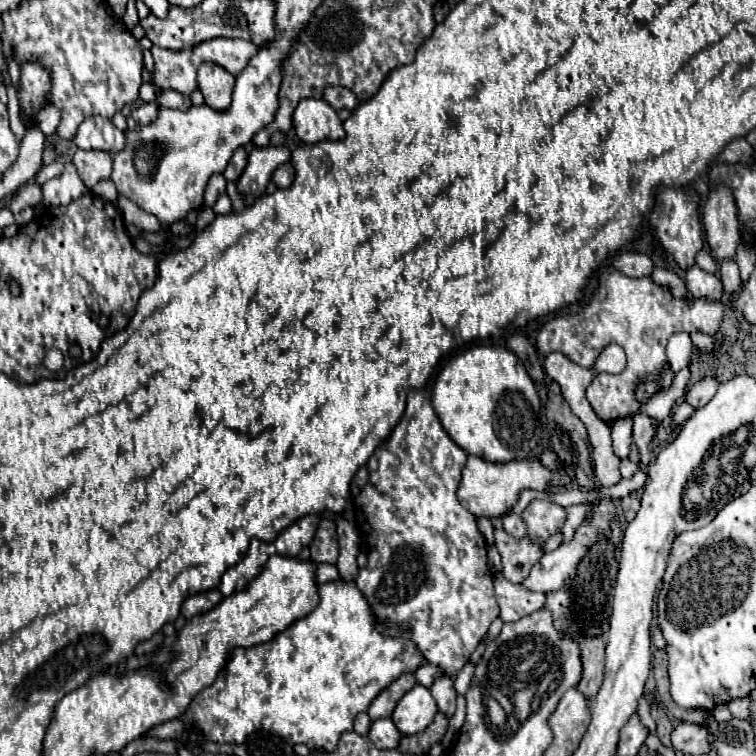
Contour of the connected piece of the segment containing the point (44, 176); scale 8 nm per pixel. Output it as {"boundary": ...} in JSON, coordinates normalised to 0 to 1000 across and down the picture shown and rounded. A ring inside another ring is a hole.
{"boundary":[[[67,214],[67,217],[60,217],[60,220],[54,220],[52,230],[46,233],[46,241],[49,241],[49,243],[57,243],[57,241],[62,241],[65,235],[78,233],[78,228],[83,228],[83,217],[81,217],[81,214]]]}

